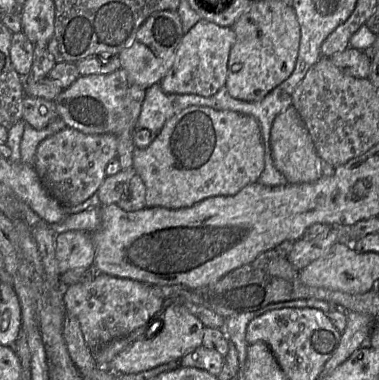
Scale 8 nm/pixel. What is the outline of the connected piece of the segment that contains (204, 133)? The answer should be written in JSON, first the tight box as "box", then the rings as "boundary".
{"box":[133,106,264,209],"boundary":[[[190,106],[172,116],[166,121],[162,129],[157,133],[152,143],[144,148],[134,150],[133,167],[146,186],[146,207],[164,207],[168,209],[180,209],[191,207],[194,204],[213,196],[234,195],[243,187],[258,181],[264,170],[264,146],[258,121],[249,115],[228,110],[216,110],[209,106]]]}

